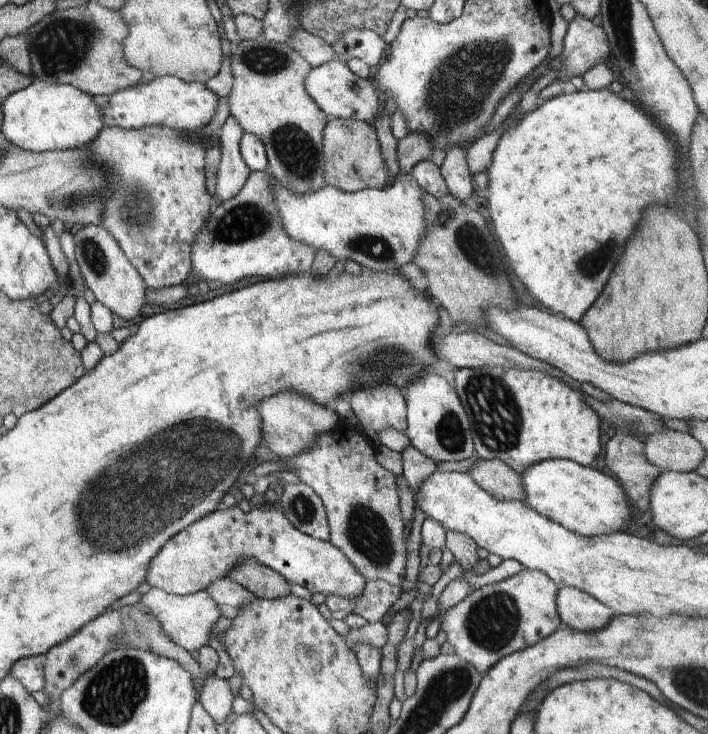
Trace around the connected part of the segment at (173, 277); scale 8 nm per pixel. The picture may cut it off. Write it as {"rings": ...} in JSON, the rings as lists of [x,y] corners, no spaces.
{"rings":[[[143,126],[128,130],[120,127],[103,127],[90,143],[89,160],[103,167],[110,196],[103,202],[100,226],[115,239],[151,291],[182,285],[190,276],[191,250],[196,235],[212,214],[214,200],[207,191],[205,148],[196,137],[189,137],[182,129],[165,126]]]}

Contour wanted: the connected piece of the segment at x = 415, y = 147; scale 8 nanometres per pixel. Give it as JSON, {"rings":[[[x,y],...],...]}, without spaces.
{"rings":[[[410,131],[398,141],[399,167],[404,172],[411,172],[419,162],[430,161],[433,149],[432,141],[427,140],[423,132]]]}

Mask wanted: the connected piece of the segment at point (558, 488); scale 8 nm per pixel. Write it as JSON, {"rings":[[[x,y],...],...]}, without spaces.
{"rings":[[[550,459],[529,466],[520,476],[527,494],[524,502],[532,510],[582,537],[630,532],[629,526],[637,521],[623,486],[602,471],[568,459]]]}

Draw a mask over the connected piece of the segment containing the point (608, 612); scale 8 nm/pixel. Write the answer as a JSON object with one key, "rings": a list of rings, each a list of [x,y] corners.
{"rings":[[[559,588],[556,602],[562,624],[583,633],[604,630],[615,616],[610,607],[577,588]]]}

